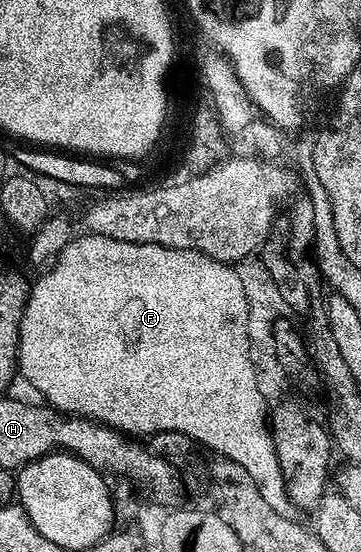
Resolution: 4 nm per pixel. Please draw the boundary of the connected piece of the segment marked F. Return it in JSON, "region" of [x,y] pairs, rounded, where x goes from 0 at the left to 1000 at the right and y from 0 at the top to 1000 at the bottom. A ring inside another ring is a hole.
{"region":[[[233,424],[235,428],[216,426],[211,431],[194,435],[191,444],[169,455],[166,464],[144,473],[141,484],[130,489],[139,493],[125,495],[108,502],[80,524],[80,543],[69,551],[69,567],[64,569],[64,583],[58,585],[58,618],[47,629],[47,665],[55,679],[69,679],[69,688],[102,710],[116,710],[127,717],[122,723],[133,726],[144,737],[155,739],[163,746],[199,750],[205,754],[233,754],[238,761],[263,761],[274,768],[296,768],[305,775],[321,775],[338,786],[366,786],[371,792],[393,790],[410,793],[429,783],[440,781],[496,781],[518,788],[532,797],[537,806],[551,808],[560,804],[568,812],[582,812],[584,821],[598,822],[604,828],[623,828],[637,832],[640,837],[657,837],[665,844],[695,859],[706,870],[706,877],[717,880],[717,889],[729,895],[731,908],[751,917],[751,922],[767,931],[809,937],[817,922],[801,899],[789,891],[789,875],[784,873],[784,851],[773,844],[773,830],[762,822],[762,808],[756,806],[756,786],[751,781],[751,739],[723,739],[723,717],[712,717],[712,696],[701,696],[701,667],[690,667],[690,638],[679,638],[679,620],[695,612],[695,600],[690,600],[690,560],[695,558],[693,538],[668,543],[668,534],[684,529],[684,516],[668,509],[668,500],[654,493],[643,476],[620,471],[598,471],[584,464],[565,464],[557,457],[521,457],[518,453],[485,453],[463,446],[440,446],[438,442],[377,442],[374,438],[324,437],[319,431],[296,431],[294,428],[271,428],[266,424]]]}

